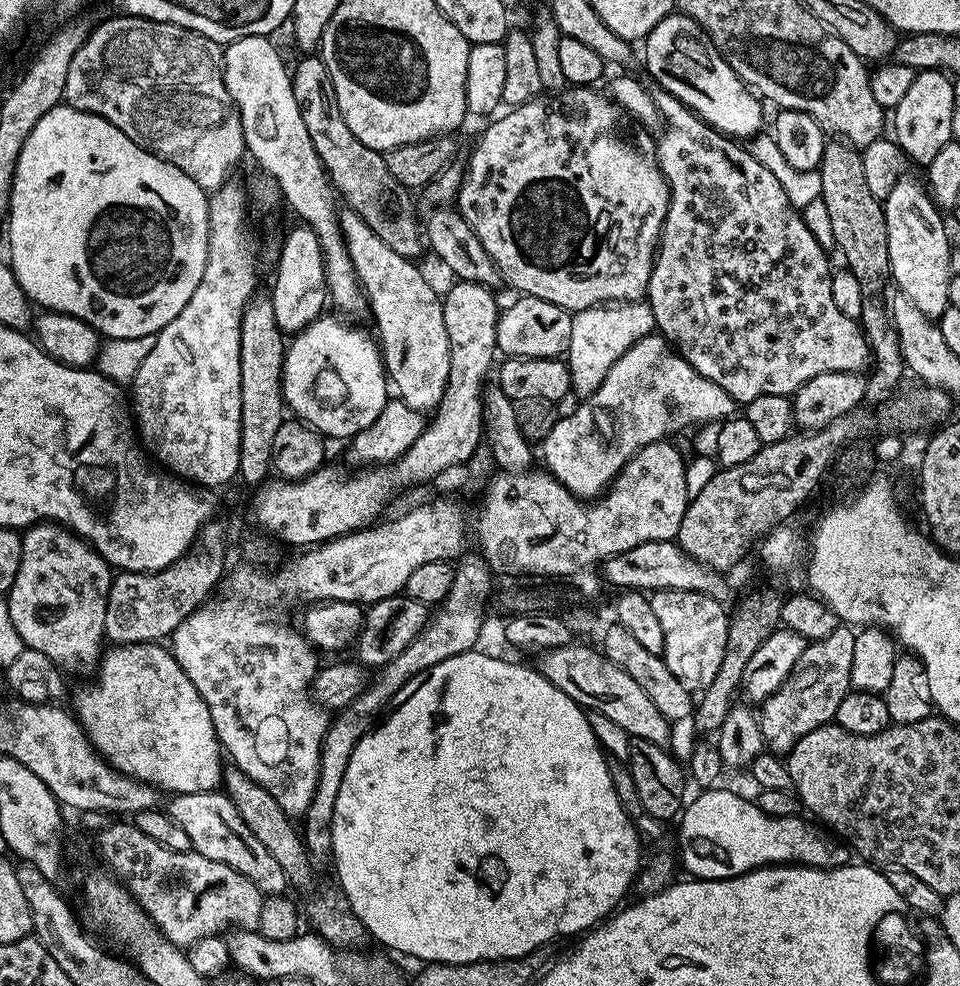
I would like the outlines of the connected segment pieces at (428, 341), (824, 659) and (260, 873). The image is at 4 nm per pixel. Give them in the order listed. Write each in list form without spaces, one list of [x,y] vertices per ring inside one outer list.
[[[345,207],[339,213],[338,219],[352,269],[360,279],[367,311],[372,311],[372,316],[376,319],[375,335],[378,337],[378,347],[391,387],[400,391],[397,393],[404,404],[419,412],[431,413],[442,402],[450,378],[450,338],[446,334],[441,297],[438,292],[436,296],[431,282],[412,265],[415,263],[409,257],[390,250],[390,246],[386,246],[386,242],[382,242],[382,238],[378,238],[378,234],[374,234],[374,230],[370,230],[370,226],[362,222],[362,218],[358,218],[356,211]]]
[[[851,627],[835,628],[821,640],[813,640],[805,647],[794,666],[788,683],[783,684],[758,712],[764,743],[773,753],[787,754],[810,730],[829,723],[838,710],[838,702],[846,698],[852,688],[854,640],[857,633]]]
[[[223,791],[199,792],[198,794],[175,793],[172,800],[166,805],[166,811],[182,830],[186,830],[186,835],[192,843],[192,851],[210,858],[214,862],[222,862],[230,866],[230,870],[238,870],[258,890],[265,894],[280,894],[289,887],[288,875],[282,870],[278,862],[274,862],[270,850],[258,842],[257,836],[250,831],[250,826],[242,822],[242,814],[234,806],[234,802]]]

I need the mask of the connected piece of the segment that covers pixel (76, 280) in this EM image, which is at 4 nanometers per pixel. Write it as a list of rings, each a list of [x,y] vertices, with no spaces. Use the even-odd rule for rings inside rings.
[[[63,102],[42,114],[38,124],[26,138],[21,153],[18,154],[6,221],[8,221],[8,252],[12,255],[10,267],[33,305],[49,312],[61,312],[78,318],[96,329],[101,337],[109,340],[155,336],[162,331],[166,325],[174,322],[174,318],[178,318],[178,314],[182,314],[182,306],[190,302],[194,290],[198,290],[198,282],[202,282],[202,270],[206,270],[210,222],[205,189],[200,188],[198,182],[194,182],[194,178],[182,174],[178,166],[166,162],[156,153],[126,138],[126,134],[122,134],[118,126],[106,122],[106,118],[72,108]]]

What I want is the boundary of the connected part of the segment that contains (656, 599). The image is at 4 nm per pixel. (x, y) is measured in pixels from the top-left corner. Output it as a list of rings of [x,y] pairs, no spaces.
[[[661,588],[651,593],[652,609],[658,617],[658,623],[662,625],[662,638],[664,639],[664,661],[670,666],[670,674],[682,682],[690,690],[703,690],[718,674],[722,666],[722,658],[726,654],[726,642],[728,641],[729,613],[724,612],[725,605],[719,600],[710,598],[701,592],[690,590],[670,590]]]

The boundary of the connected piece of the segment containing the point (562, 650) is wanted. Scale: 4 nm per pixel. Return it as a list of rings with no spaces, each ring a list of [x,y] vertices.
[[[573,642],[566,646],[541,651],[539,656],[538,671],[550,683],[558,686],[562,694],[576,701],[581,708],[588,712],[606,714],[606,718],[622,726],[622,730],[626,730],[629,737],[654,742],[661,746],[669,743],[667,741],[668,728],[670,728],[668,719],[659,712],[658,706],[654,706],[654,702],[650,702],[646,690],[642,690],[642,686],[638,686],[638,682],[634,682],[634,678],[630,678],[626,670],[610,662],[610,658],[605,656],[603,651],[596,649],[595,652],[584,644]]]

